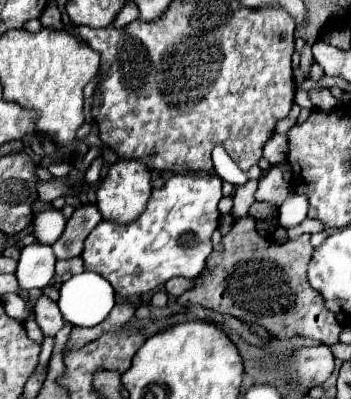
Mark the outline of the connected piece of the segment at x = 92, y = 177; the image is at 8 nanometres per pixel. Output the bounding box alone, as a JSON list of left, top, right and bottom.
[86,159,104,185]

